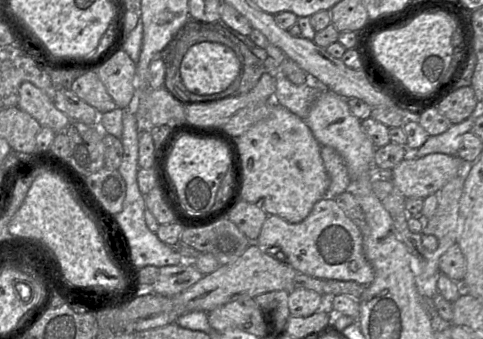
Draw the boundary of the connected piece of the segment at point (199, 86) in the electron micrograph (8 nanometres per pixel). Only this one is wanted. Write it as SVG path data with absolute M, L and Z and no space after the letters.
M201 42L184 55L180 75L184 86L197 95L225 91L240 73L240 61L233 49L218 42Z

